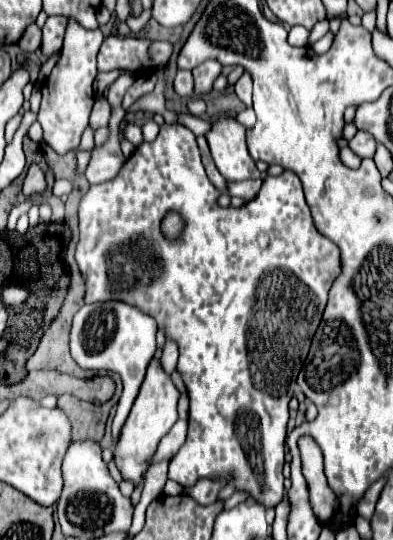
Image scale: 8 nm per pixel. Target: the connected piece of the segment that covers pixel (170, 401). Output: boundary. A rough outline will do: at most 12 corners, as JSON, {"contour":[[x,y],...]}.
{"contour":[[158,357],[146,369],[114,461],[140,481],[176,423],[180,393]]}

